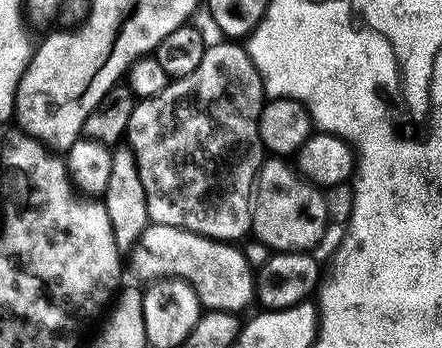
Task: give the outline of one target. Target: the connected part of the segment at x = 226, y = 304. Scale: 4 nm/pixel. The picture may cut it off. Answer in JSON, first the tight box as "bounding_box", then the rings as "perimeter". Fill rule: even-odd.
{"bounding_box":[130,222,254,313],"perimeter":[[[149,222],[132,248],[130,258],[133,269],[147,281],[184,279],[196,290],[201,308],[240,313],[254,299],[254,267],[248,264],[247,257],[236,247],[239,246],[178,229],[174,225]]]}

